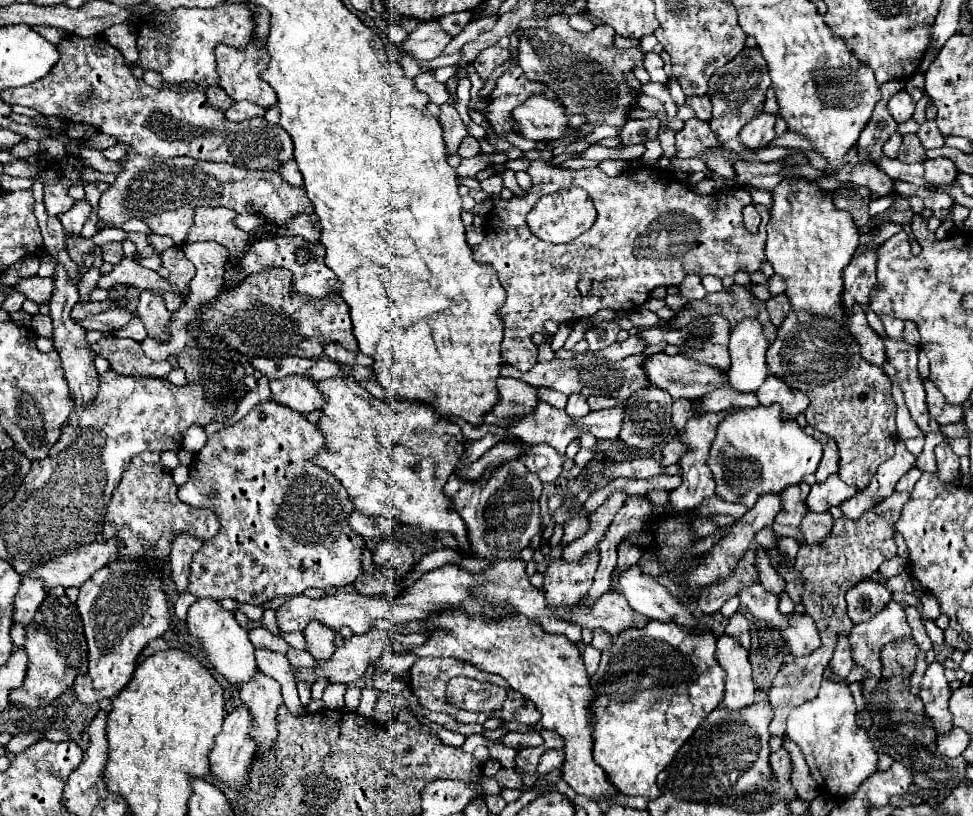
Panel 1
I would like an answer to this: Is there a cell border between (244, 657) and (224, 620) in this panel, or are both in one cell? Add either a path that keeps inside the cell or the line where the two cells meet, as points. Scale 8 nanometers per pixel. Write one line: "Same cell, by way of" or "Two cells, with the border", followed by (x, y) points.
Same cell, by way of (234, 637)

